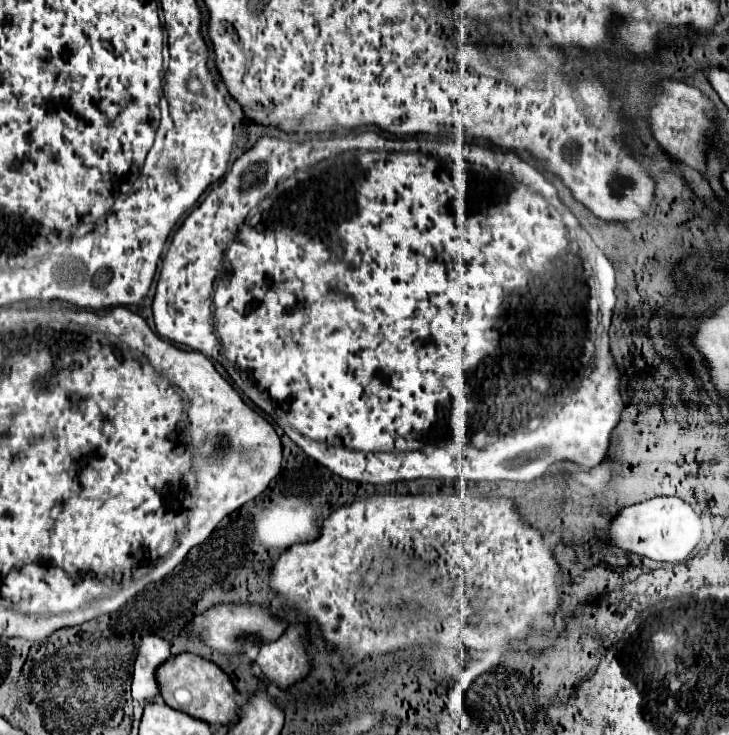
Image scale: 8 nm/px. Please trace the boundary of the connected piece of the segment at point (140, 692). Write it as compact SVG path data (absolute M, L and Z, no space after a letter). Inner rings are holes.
M156 635L144 637L132 673L132 699L134 701L160 701L160 685L156 669L170 657L170 643Z

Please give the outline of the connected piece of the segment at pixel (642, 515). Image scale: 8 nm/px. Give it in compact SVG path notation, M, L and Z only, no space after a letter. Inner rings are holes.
M654 497L638 505L624 507L618 517L610 523L606 535L598 531L600 537L606 537L610 543L632 551L640 557L650 557L656 561L684 561L704 537L704 523L696 515L690 503L680 497Z

